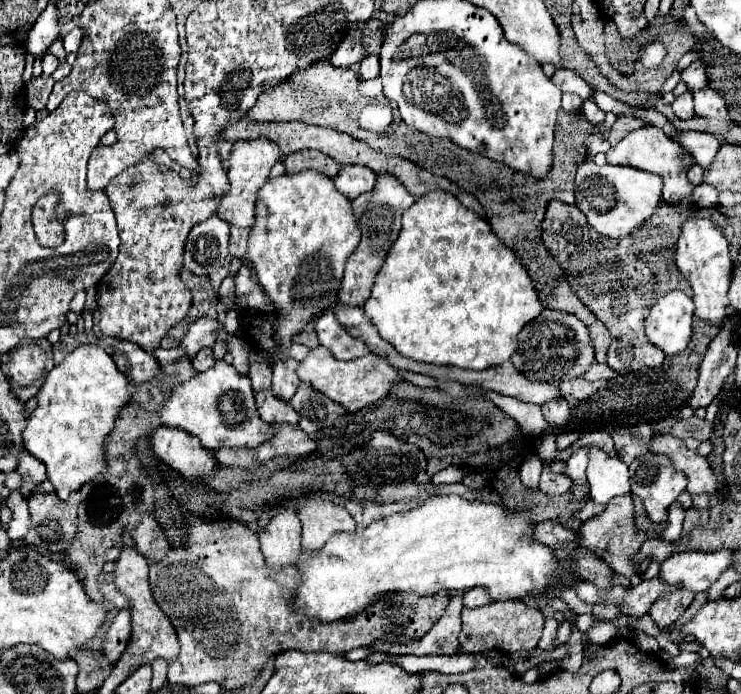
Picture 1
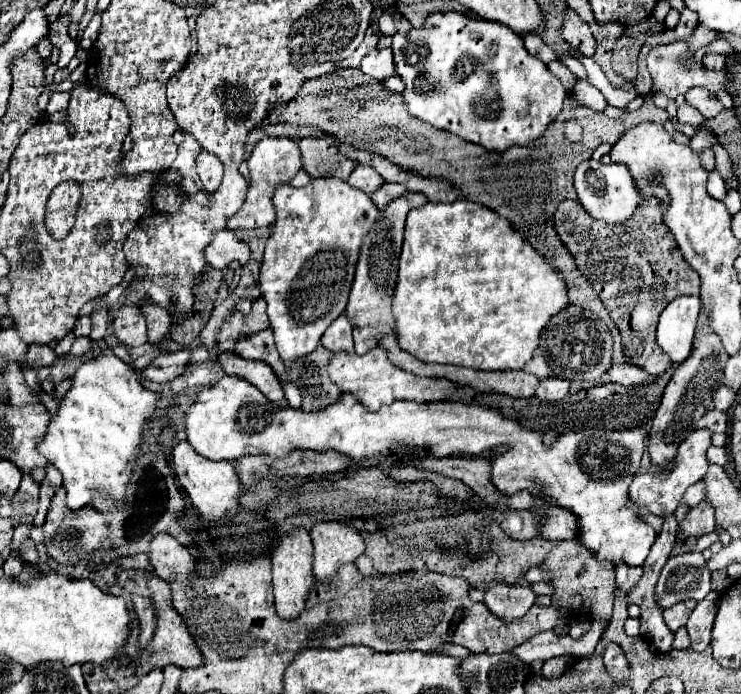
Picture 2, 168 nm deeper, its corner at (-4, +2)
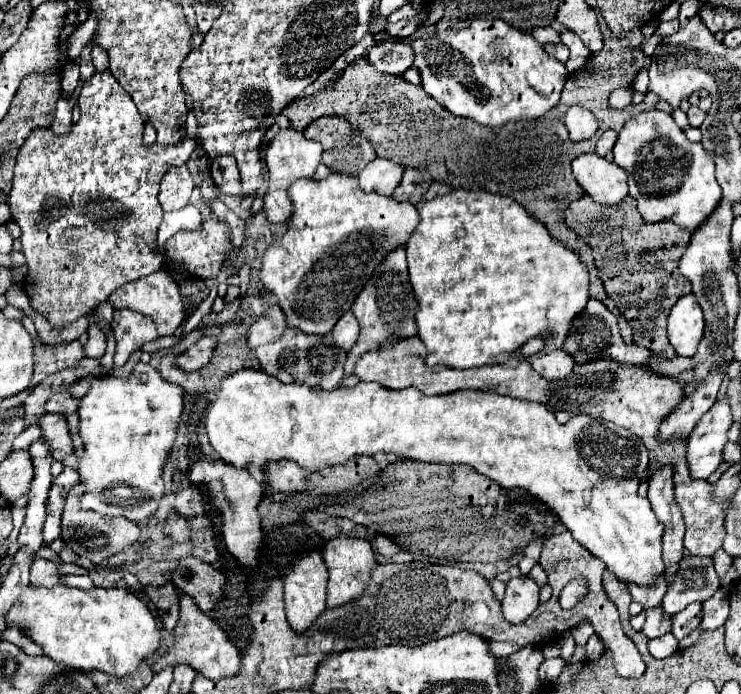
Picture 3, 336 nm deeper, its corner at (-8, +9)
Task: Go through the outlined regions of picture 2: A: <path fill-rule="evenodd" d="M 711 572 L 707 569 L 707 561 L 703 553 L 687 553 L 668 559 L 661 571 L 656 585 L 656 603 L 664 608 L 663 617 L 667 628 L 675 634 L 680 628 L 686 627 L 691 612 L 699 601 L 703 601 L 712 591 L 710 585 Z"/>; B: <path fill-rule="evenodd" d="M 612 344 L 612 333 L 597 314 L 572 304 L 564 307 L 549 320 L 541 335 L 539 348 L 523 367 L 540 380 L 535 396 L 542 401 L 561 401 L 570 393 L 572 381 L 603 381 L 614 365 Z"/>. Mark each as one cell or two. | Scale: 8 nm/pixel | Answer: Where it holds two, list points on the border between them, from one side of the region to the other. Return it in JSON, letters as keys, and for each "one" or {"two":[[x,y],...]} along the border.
{"A":{"two":[[698,601],[694,599],[683,600],[664,608]]},"B":{"two":[[539,379],[560,377],[569,382]]}}

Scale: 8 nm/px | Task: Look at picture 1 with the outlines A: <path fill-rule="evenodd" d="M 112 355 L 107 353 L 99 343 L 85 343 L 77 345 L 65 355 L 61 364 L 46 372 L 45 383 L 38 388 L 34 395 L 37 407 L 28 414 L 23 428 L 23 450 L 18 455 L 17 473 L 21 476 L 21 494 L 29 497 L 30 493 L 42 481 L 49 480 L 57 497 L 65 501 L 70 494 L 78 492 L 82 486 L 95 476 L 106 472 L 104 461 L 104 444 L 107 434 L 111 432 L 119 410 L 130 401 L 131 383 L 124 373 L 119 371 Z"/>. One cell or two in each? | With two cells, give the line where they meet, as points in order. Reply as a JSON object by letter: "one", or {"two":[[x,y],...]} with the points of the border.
{"A":{"two":[[24,448],[44,465],[47,479]]}}

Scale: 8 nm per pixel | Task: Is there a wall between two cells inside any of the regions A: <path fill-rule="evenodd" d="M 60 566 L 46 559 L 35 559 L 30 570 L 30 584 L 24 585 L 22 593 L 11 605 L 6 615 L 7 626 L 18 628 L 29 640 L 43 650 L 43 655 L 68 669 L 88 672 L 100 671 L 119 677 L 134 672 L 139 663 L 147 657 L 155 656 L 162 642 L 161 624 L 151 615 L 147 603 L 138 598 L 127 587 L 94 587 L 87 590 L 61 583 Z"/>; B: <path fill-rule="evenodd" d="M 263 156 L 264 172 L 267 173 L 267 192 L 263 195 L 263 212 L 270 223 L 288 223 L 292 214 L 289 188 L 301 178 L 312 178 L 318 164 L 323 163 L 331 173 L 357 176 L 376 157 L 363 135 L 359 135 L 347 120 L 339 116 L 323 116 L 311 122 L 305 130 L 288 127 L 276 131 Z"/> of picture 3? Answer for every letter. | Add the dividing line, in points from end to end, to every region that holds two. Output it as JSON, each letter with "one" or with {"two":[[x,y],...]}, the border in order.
{"A":{"two":[[60,582],[50,587],[30,583]]},"B":{"two":[[302,131],[307,138],[316,141],[320,145],[322,162]]}}

